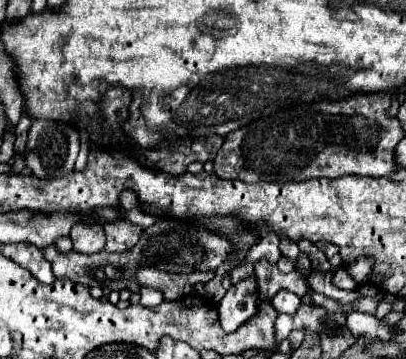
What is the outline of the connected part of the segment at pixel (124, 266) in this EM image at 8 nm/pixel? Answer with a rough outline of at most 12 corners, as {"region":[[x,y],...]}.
{"region":[[156,220],[122,254],[42,252],[56,278],[140,294],[140,268],[216,270],[230,242]]}

